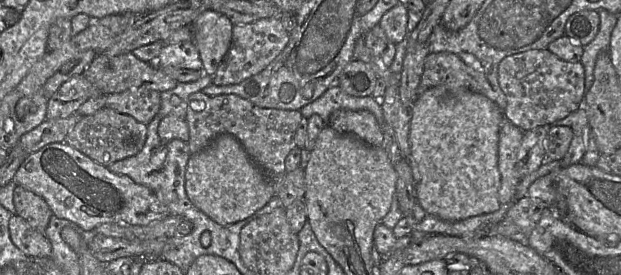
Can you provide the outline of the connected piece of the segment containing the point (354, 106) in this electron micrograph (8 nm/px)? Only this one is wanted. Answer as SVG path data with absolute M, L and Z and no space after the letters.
M339 86L330 87L318 99L301 108L300 112L302 117L306 119L313 114L317 114L326 125L330 115L342 109L352 111L367 110L375 116L381 126L384 124L384 116L379 99L375 99L373 96L351 96L345 93Z

